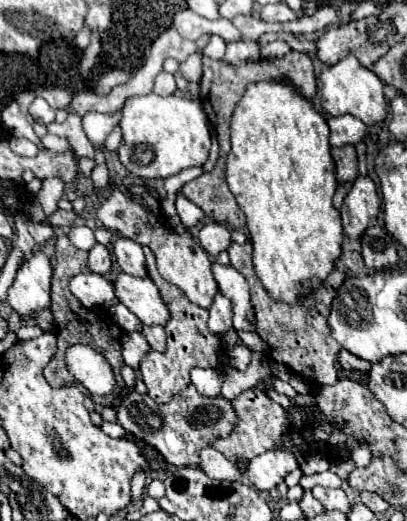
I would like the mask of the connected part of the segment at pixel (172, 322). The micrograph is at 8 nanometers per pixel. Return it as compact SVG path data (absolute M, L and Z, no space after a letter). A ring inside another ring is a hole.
M144 247L144 255L146 255L146 269L148 269L148 277L156 283L168 311L170 311L170 319L164 325L166 331L166 351L154 351L150 349L146 353L146 357L140 363L140 375L142 381L146 383L148 395L156 401L156 403L168 403L168 399L172 399L176 393L180 393L186 385L190 385L190 369L194 367L202 367L202 369L222 369L222 345L220 345L220 335L210 333L208 331L208 309L202 309L194 303L188 301L188 297L174 285L166 283L160 273L156 271L156 261L154 261L154 253Z

